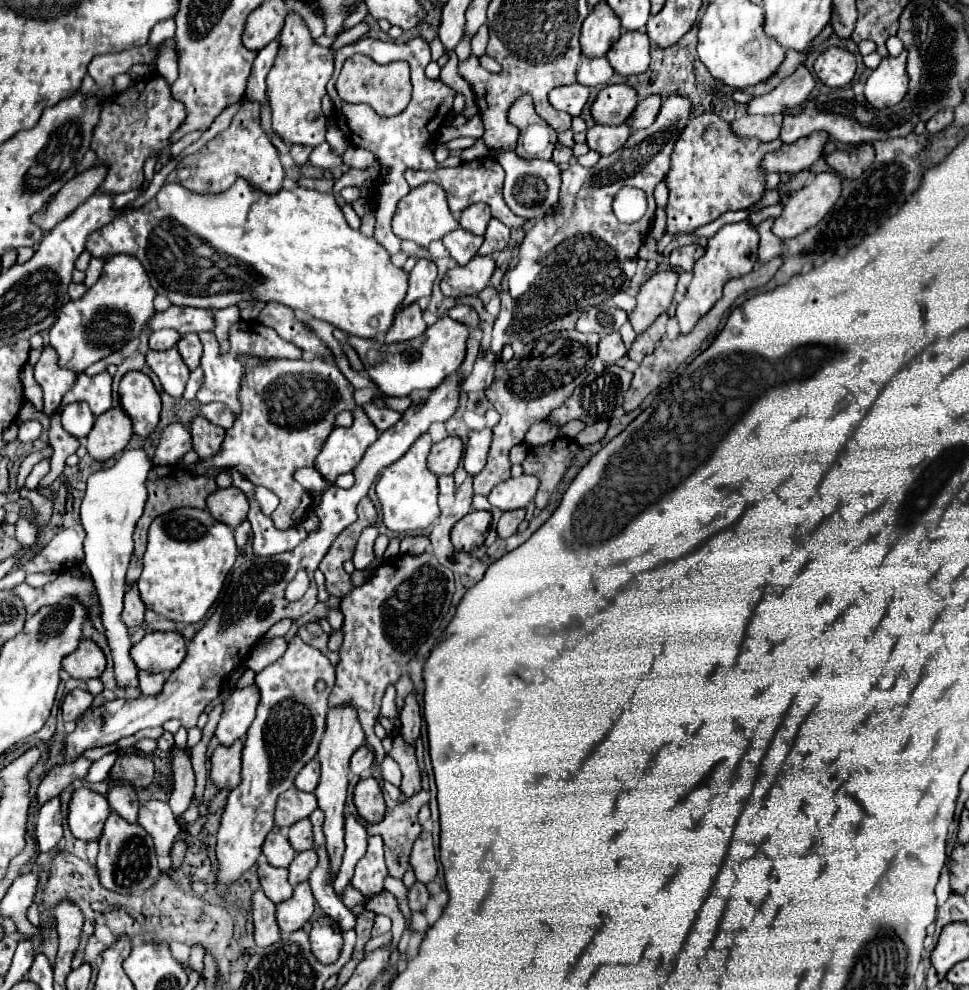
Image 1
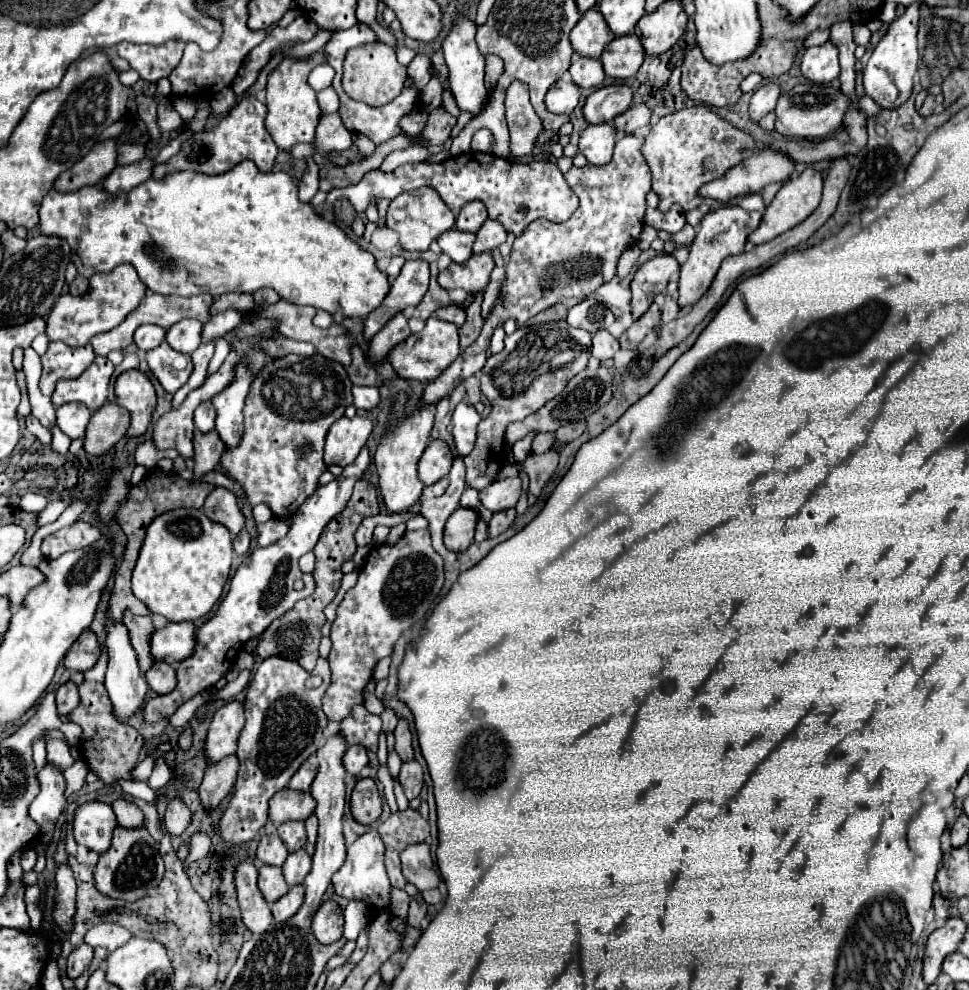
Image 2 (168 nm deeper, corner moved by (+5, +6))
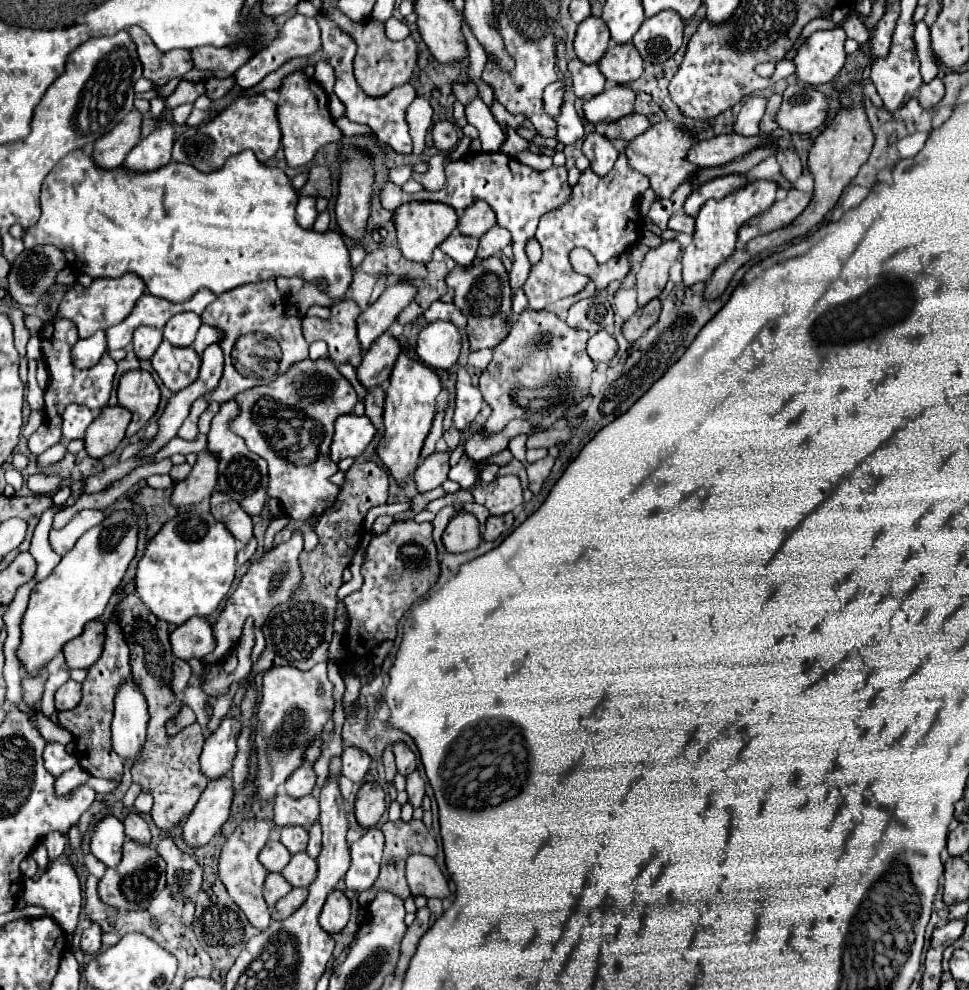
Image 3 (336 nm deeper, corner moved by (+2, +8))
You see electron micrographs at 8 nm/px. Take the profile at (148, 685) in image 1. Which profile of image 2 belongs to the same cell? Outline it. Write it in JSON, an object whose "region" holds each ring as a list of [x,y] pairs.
{"region":[[[155,662],[153,668],[149,668],[149,672],[145,674],[145,678],[147,684],[153,688],[153,692],[157,694],[169,694],[177,686],[175,668],[167,662]]]}

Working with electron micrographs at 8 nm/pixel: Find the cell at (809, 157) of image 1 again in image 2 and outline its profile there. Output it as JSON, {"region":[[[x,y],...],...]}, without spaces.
{"region":[[[761,148],[757,152],[747,154],[743,158],[743,162],[733,166],[723,178],[717,178],[717,180],[701,186],[699,194],[703,198],[709,198],[709,200],[727,202],[727,200],[737,198],[737,196],[747,196],[751,192],[759,192],[759,190],[763,190],[771,182],[783,182],[793,172],[793,168],[795,168],[795,164],[789,158],[785,158],[785,154],[779,154],[777,150],[771,150],[771,148]]]}

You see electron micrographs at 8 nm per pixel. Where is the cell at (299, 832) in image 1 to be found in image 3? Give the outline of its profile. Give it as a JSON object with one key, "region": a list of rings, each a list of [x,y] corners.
{"region":[[[284,826],[280,842],[290,850],[290,854],[304,852],[308,844],[308,830],[304,826]]]}

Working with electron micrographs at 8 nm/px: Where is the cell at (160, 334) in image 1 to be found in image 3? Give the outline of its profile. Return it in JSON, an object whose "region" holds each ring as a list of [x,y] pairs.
{"region":[[[140,326],[134,332],[132,346],[134,346],[136,356],[140,360],[144,360],[144,358],[152,358],[154,350],[160,346],[160,342],[162,342],[162,330],[156,330],[152,326]]]}

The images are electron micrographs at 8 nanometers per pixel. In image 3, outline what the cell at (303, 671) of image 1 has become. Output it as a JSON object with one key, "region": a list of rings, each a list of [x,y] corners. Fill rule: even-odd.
{"region":[[[316,664],[312,670],[302,672],[290,666],[276,666],[264,672],[262,692],[256,710],[256,730],[254,730],[254,754],[258,760],[258,772],[254,788],[260,800],[272,800],[278,788],[288,780],[288,776],[304,764],[304,754],[312,740],[322,734],[324,724],[334,712],[332,698],[334,684],[326,676],[326,664]],[[318,684],[324,686],[324,696],[318,696]]]}

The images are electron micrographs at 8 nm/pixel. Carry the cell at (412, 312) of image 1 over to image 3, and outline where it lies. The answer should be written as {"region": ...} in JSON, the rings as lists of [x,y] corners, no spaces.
{"region":[[[384,332],[370,346],[362,358],[362,364],[356,368],[360,384],[364,384],[368,390],[374,386],[386,386],[400,350],[400,342],[390,332]]]}

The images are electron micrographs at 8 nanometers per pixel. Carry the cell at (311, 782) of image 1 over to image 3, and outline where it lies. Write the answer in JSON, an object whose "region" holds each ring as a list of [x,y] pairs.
{"region":[[[302,764],[296,772],[292,772],[292,776],[286,780],[284,790],[292,796],[292,798],[302,798],[306,794],[312,792],[316,784],[316,772],[312,770],[312,766]]]}

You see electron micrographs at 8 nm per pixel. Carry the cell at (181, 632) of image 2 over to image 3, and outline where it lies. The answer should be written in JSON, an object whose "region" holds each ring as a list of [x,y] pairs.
{"region":[[[192,618],[170,632],[170,644],[174,656],[182,660],[200,660],[202,656],[212,652],[216,640],[212,636],[212,626],[206,618]]]}

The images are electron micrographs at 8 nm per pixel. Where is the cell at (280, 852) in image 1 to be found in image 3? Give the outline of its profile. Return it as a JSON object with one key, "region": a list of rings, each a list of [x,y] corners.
{"region":[[[268,840],[266,846],[264,846],[262,852],[260,852],[260,862],[264,864],[264,868],[266,868],[268,872],[282,872],[290,858],[292,858],[292,856],[290,856],[290,852],[284,848],[282,842],[272,842],[272,840]]]}

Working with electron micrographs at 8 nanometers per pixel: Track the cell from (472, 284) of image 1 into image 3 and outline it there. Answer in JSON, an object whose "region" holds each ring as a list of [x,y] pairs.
{"region":[[[498,256],[492,258],[476,258],[468,266],[456,266],[448,276],[446,284],[454,290],[454,304],[462,310],[462,314],[468,318],[468,340],[470,350],[482,350],[492,348],[500,344],[510,326],[512,326],[512,290],[508,284],[508,274],[502,266],[502,260]]]}

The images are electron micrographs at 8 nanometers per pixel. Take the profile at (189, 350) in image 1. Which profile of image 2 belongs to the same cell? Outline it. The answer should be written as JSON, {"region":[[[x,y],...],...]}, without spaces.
{"region":[[[189,318],[189,320],[181,320],[175,322],[173,328],[167,330],[167,344],[183,354],[191,354],[199,344],[201,344],[201,332],[203,332],[203,324]]]}

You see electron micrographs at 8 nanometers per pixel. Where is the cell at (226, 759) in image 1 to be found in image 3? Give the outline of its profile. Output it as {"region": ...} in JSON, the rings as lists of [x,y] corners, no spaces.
{"region":[[[228,774],[208,782],[198,804],[194,806],[184,824],[184,842],[188,846],[204,846],[222,828],[222,824],[230,816],[232,796],[234,788],[232,778]]]}

